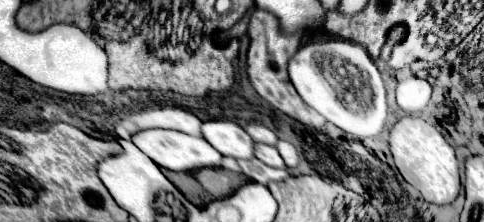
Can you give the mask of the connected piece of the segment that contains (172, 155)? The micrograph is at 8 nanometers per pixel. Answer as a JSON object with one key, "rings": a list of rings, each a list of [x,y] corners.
{"rings":[[[142,130],[138,134],[132,136],[132,142],[152,160],[156,162],[160,168],[172,170],[172,172],[192,172],[192,170],[200,170],[200,168],[220,168],[224,156],[218,154],[216,148],[212,148],[212,144],[206,144],[206,140],[196,138],[196,136],[188,136],[176,130]]]}

